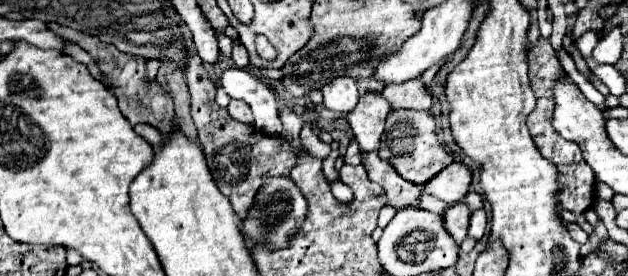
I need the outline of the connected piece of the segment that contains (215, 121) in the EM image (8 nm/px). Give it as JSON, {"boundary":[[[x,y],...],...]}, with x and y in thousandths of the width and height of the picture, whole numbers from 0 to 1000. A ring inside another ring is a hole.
{"boundary":[[[287,65],[287,109],[293,123],[293,159],[296,159],[293,181],[299,181],[299,225],[293,232],[293,261],[296,261],[296,290],[299,290],[303,355],[306,355],[303,413],[315,464],[315,507],[325,536],[331,609],[341,638],[344,674],[366,725],[366,739],[373,746],[373,768],[382,790],[389,790],[392,761],[401,746],[401,725],[404,725],[408,688],[414,681],[420,638],[443,638],[443,630],[459,638],[462,609],[471,594],[468,558],[462,543],[462,522],[449,493],[414,486],[414,471],[408,471],[398,449],[385,449],[385,442],[373,435],[360,391],[344,377],[344,362],[341,362],[344,304],[331,283],[331,268],[322,239],[322,217],[312,188],[312,167],[306,152],[306,123],[290,65]],[[398,667],[401,667],[401,717],[389,717],[385,703],[395,688]]]}

